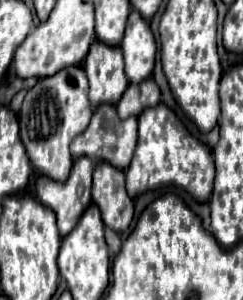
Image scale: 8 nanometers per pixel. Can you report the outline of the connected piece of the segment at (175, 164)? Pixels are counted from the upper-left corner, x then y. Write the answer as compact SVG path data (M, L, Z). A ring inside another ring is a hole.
M159 104L139 114L139 142L133 160L125 170L125 176L127 194L131 194L131 198L147 190L155 190L163 184L177 184L185 188L197 202L207 202L215 178L215 164L211 148L199 142L195 136L191 136L189 130L183 124L179 124L173 110L169 110L165 104Z

